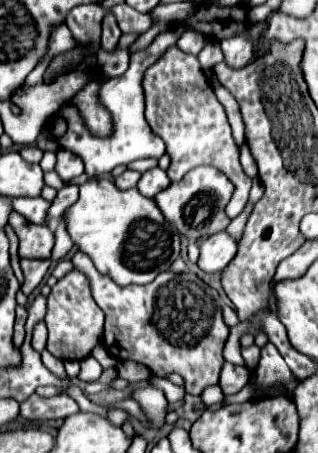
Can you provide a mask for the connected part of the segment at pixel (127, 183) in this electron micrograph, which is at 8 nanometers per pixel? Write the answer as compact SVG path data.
M127 169L125 173L121 173L121 175L115 179L115 185L117 185L119 189L133 189L133 187L137 185L139 177L141 177L139 171L129 171L129 169Z

